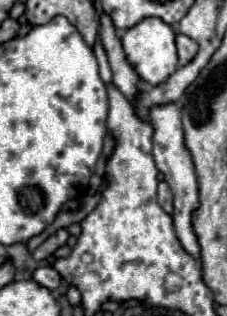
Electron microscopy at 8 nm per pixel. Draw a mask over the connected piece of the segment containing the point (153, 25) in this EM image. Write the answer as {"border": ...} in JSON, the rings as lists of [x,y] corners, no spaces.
{"border":[[[146,18],[146,20],[142,20],[136,26],[126,30],[126,34],[122,36],[124,54],[126,54],[126,60],[136,70],[136,74],[140,76],[142,82],[146,82],[150,86],[158,86],[164,80],[168,80],[168,76],[176,70],[178,56],[176,56],[174,38],[176,38],[174,28],[164,24],[160,18]]]}

